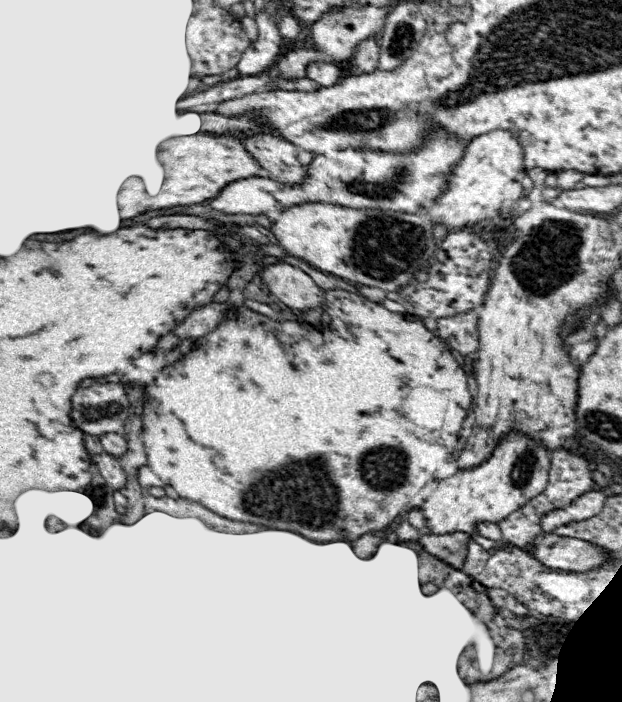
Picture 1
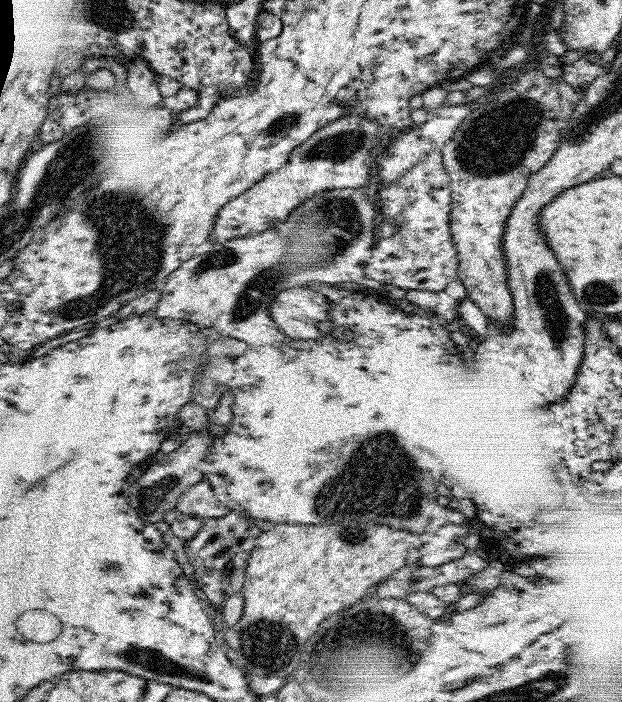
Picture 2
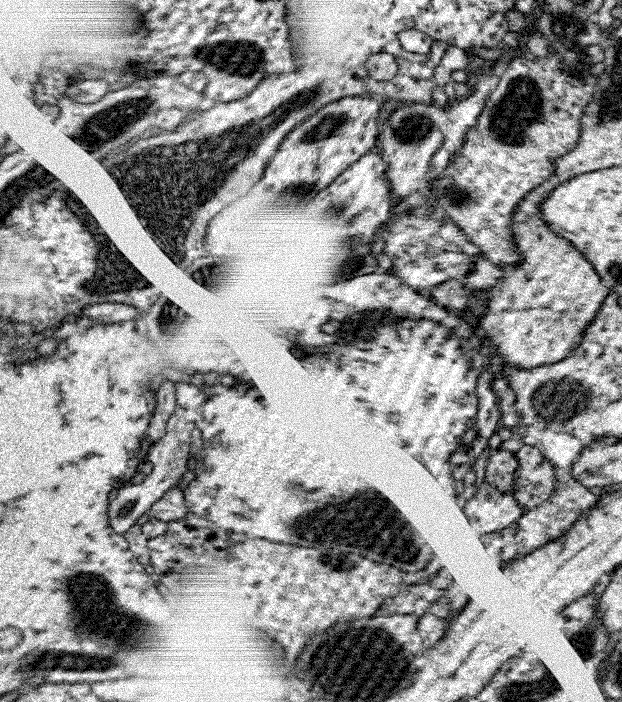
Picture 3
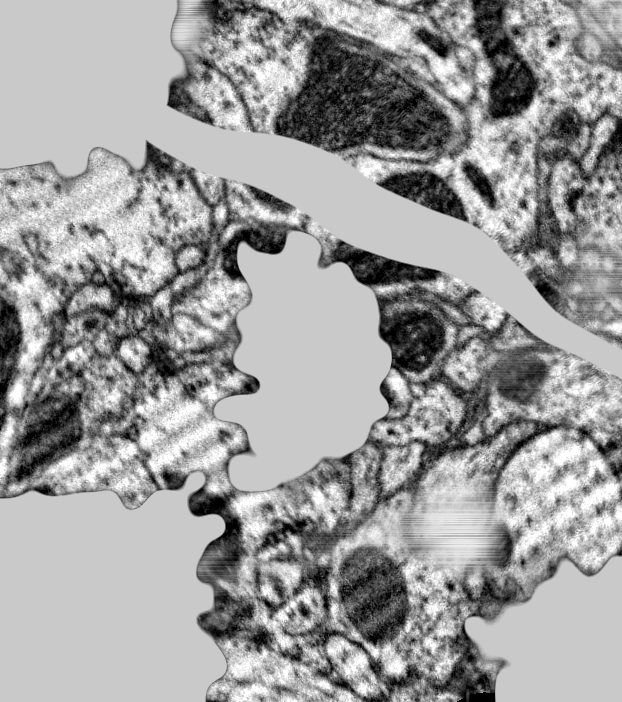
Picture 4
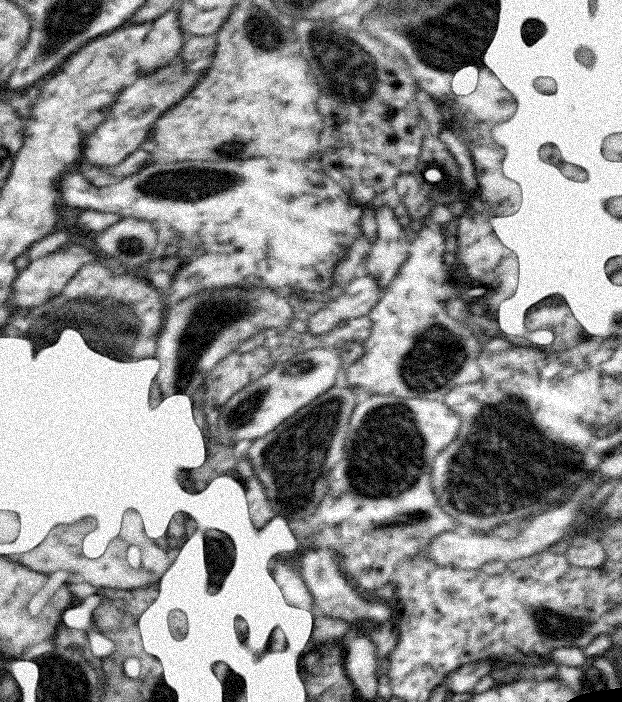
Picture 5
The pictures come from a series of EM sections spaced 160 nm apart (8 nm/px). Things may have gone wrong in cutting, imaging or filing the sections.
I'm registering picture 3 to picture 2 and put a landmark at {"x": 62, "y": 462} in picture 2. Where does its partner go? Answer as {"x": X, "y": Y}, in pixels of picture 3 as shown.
{"x": 48, "y": 485}

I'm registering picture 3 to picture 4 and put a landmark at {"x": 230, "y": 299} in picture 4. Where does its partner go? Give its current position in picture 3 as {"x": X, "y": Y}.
{"x": 190, "y": 368}

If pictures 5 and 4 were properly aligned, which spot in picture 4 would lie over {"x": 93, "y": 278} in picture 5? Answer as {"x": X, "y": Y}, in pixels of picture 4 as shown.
{"x": 324, "y": 598}

